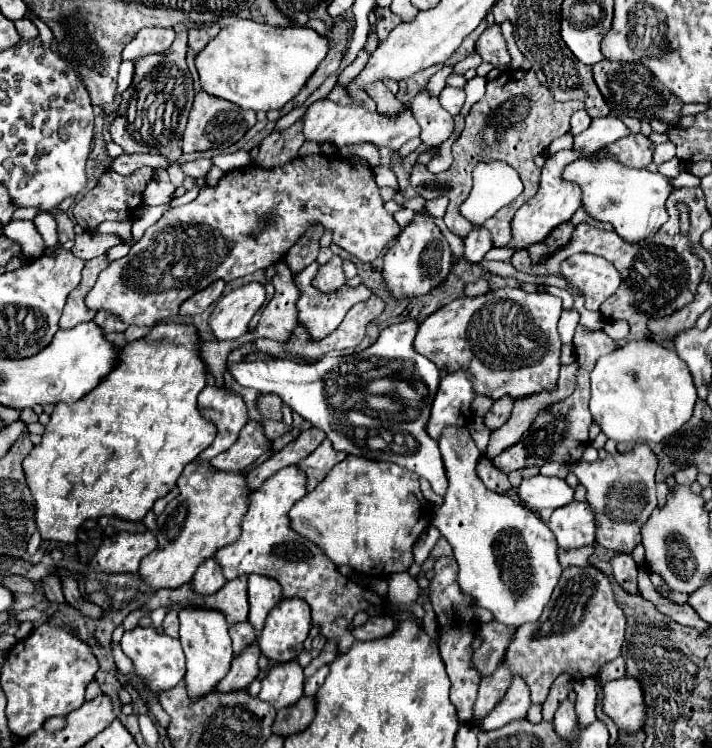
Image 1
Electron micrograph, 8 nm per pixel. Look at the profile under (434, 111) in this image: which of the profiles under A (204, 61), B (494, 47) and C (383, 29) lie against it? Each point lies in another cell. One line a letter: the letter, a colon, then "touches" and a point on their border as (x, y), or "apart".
A: apart
B: apart
C: apart

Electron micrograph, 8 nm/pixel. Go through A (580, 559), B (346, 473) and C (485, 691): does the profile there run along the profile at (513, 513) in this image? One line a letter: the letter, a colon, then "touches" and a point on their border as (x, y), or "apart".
A: touches (558, 560)
B: touches (432, 515)
C: touches (544, 605)

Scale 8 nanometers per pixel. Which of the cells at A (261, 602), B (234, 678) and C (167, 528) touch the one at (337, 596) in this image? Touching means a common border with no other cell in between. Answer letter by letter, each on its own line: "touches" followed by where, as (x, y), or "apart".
A: touches (270, 578)
B: apart
C: touches (239, 527)

